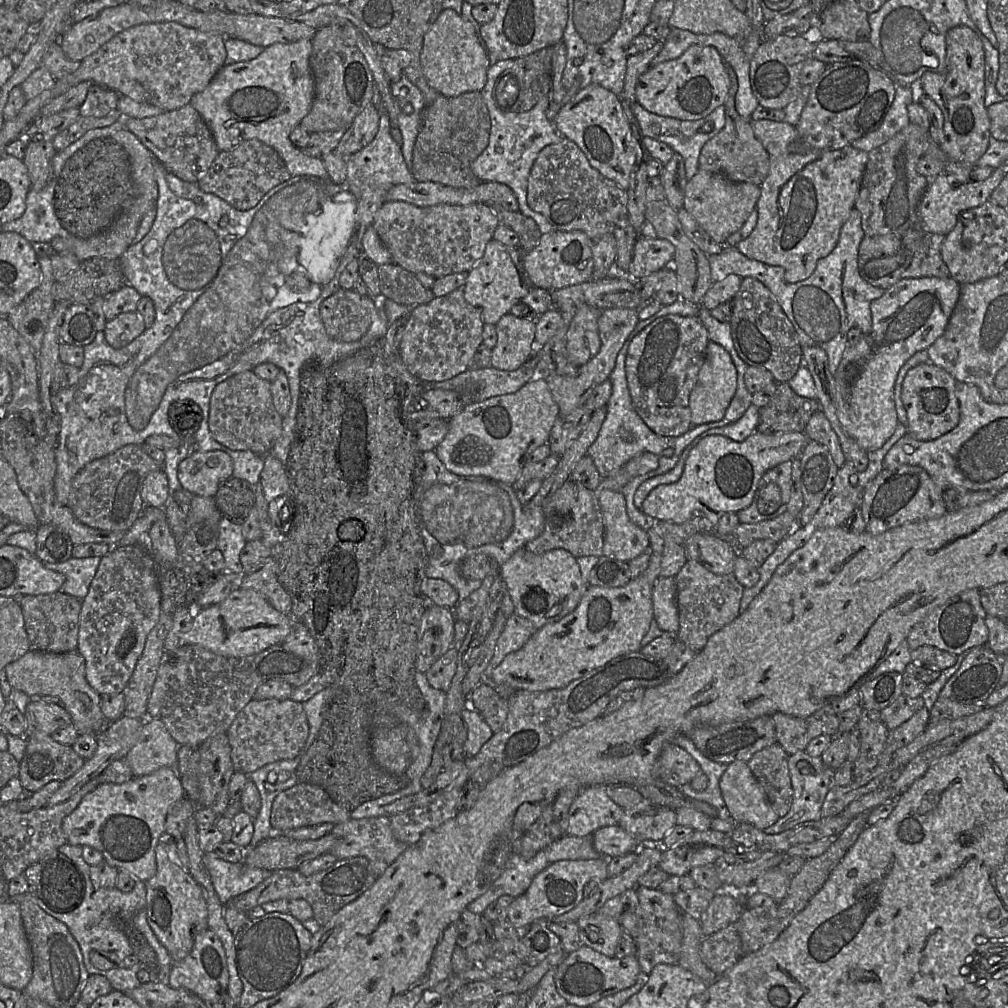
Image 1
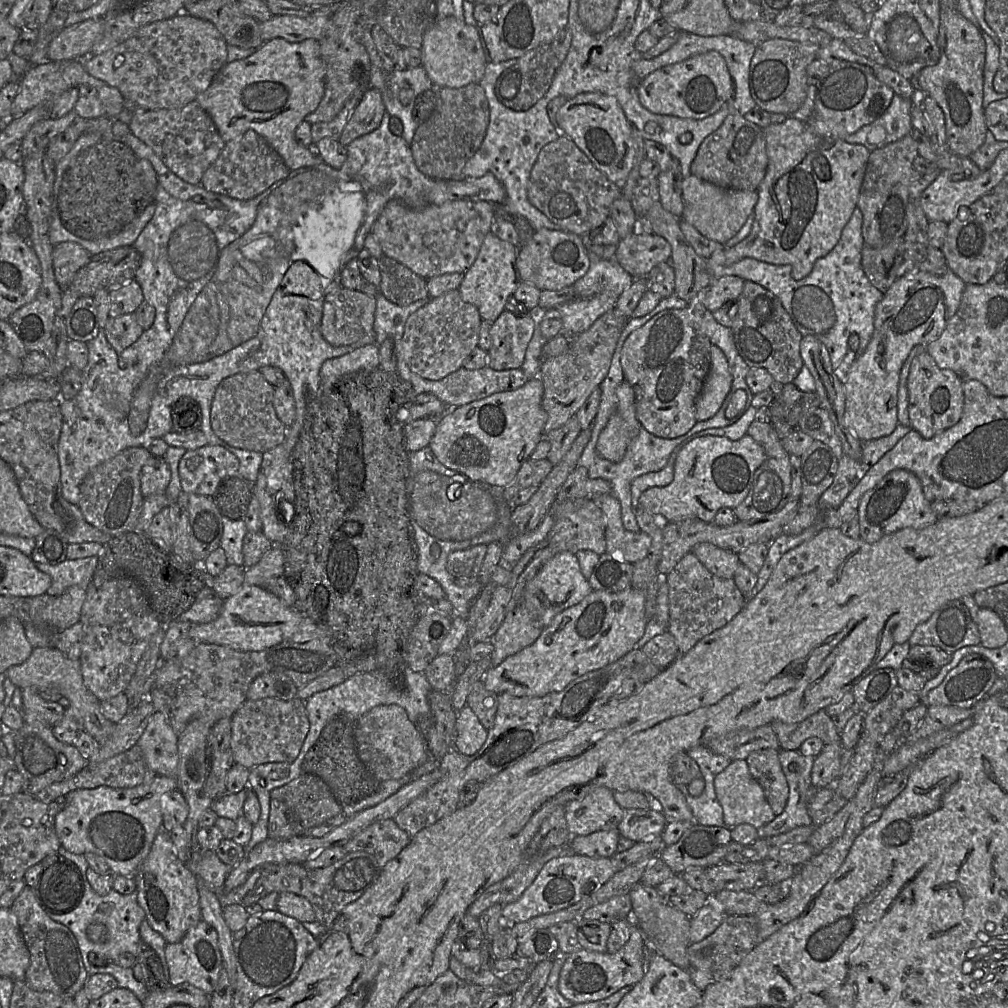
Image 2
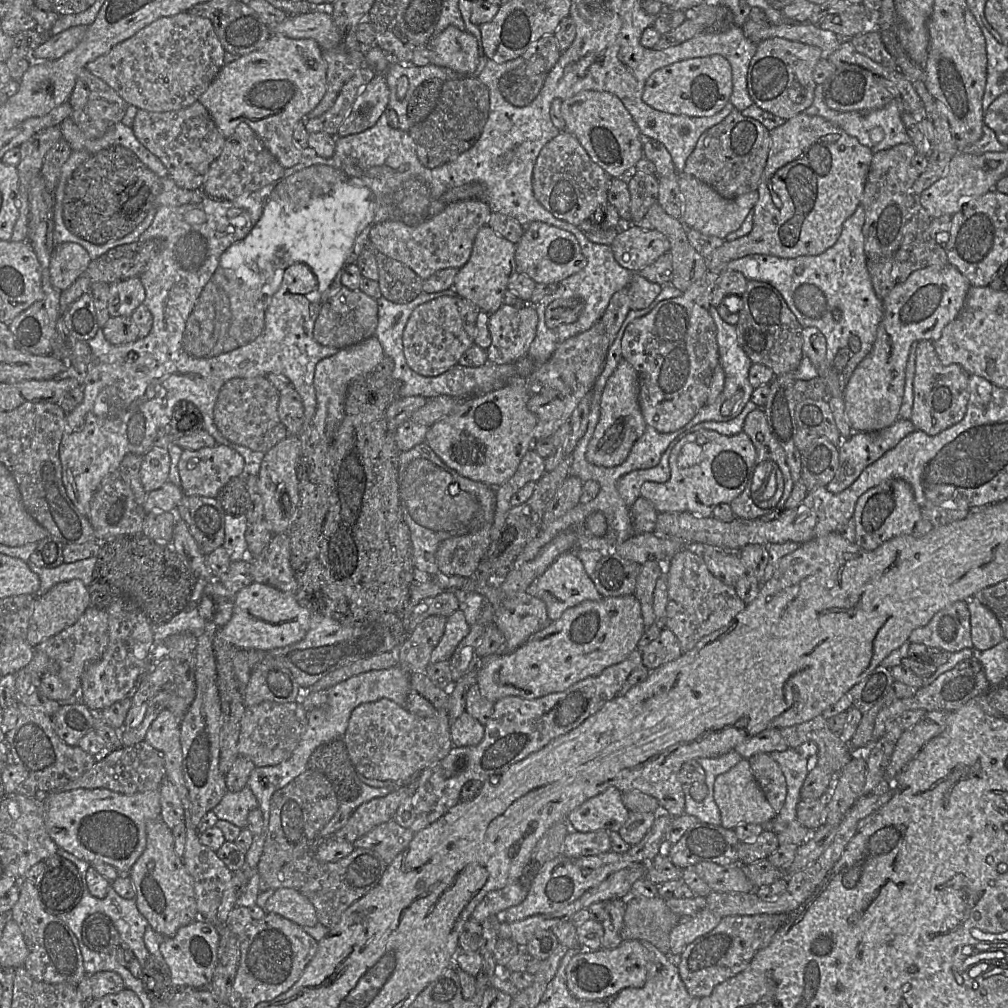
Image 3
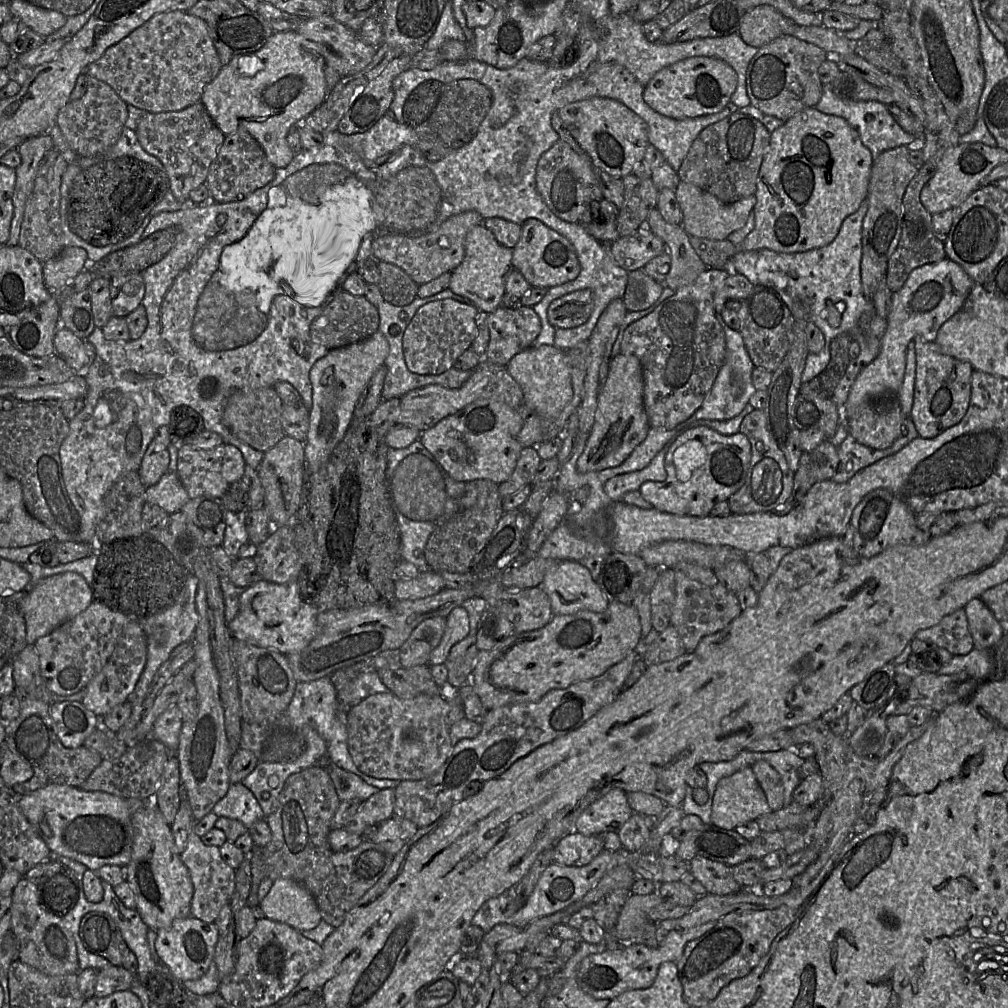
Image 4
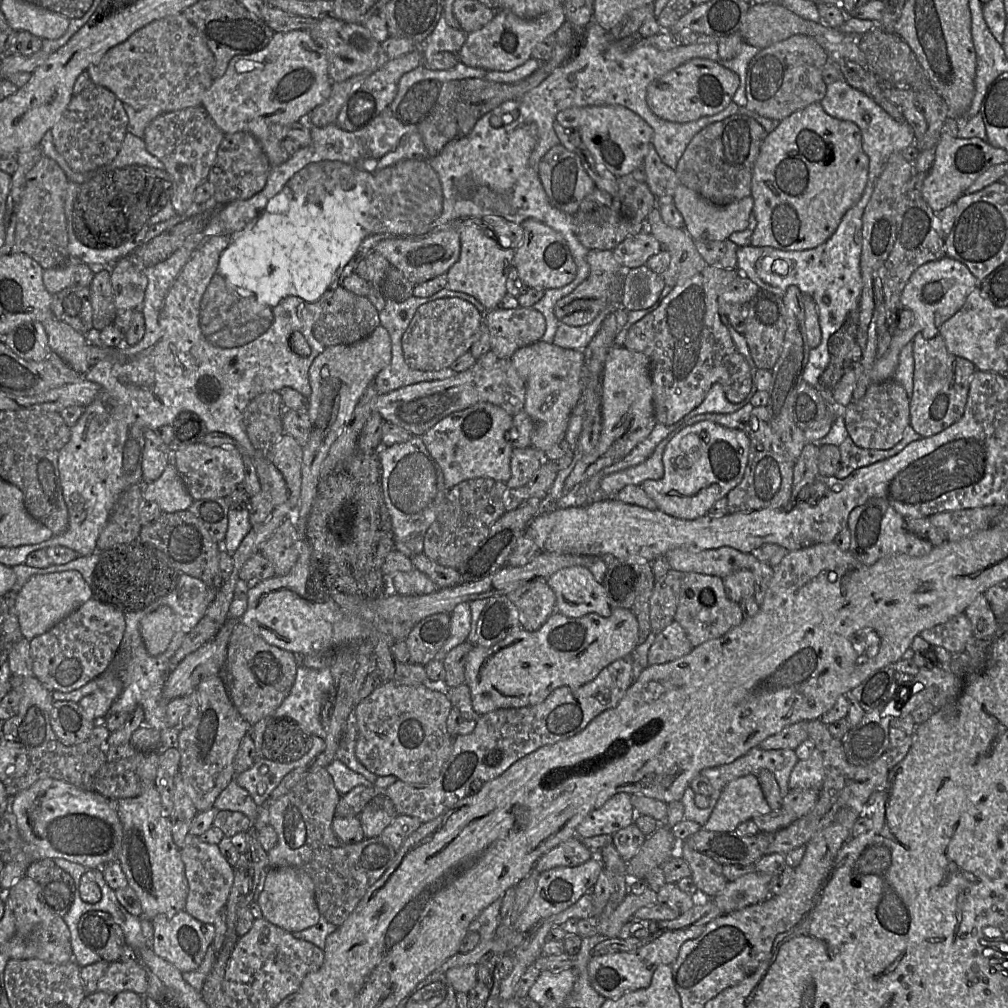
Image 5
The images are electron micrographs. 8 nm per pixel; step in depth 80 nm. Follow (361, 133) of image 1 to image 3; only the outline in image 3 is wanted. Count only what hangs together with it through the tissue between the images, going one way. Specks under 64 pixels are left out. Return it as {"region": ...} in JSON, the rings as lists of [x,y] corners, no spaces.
{"region":[[[377,74],[358,94],[338,130],[339,137],[372,128],[387,110],[390,92],[384,74]]]}

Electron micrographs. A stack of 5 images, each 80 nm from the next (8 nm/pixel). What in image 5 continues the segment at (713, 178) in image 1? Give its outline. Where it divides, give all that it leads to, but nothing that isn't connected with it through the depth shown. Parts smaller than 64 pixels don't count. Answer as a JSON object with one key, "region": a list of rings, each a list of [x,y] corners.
{"region":[[[678,185],[673,194],[675,207],[684,221],[684,230],[692,240],[724,241],[735,233],[744,231],[754,206],[753,198],[747,197],[727,206],[717,206],[683,185]]]}

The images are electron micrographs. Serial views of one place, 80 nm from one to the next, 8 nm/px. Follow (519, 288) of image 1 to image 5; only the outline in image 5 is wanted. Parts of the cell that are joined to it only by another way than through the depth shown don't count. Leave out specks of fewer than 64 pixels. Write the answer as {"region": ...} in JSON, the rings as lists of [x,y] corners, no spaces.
{"region":[[[463,219],[459,224],[460,256],[447,271],[446,288],[463,292],[476,298],[488,311],[499,307],[507,294],[506,281],[513,267],[514,251],[504,249],[482,220]]]}

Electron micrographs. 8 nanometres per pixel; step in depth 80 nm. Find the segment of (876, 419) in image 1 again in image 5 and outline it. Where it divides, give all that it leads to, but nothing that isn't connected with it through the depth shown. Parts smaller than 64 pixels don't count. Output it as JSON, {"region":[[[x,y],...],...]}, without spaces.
{"region":[[[946,255],[914,271],[901,294],[901,309],[889,348],[876,360],[870,371],[870,384],[894,379],[902,348],[913,341],[916,335],[922,335],[926,339],[938,335],[943,323],[962,308],[968,294],[978,286],[978,283],[964,264]]]}

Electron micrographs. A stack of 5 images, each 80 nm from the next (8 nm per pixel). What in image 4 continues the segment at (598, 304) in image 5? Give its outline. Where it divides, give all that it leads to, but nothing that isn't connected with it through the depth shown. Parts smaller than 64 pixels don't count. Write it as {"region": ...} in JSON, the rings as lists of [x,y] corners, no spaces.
{"region":[[[577,290],[555,299],[548,307],[548,321],[554,328],[574,328],[584,324],[594,307],[592,292]]]}

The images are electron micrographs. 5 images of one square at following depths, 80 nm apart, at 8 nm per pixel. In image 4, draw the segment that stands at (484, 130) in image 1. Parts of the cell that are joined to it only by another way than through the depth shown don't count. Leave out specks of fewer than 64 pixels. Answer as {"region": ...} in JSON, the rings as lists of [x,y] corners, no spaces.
{"region":[[[459,79],[444,83],[438,102],[430,116],[413,128],[421,153],[428,161],[436,162],[469,143],[477,134],[491,104],[492,93],[480,81]]]}

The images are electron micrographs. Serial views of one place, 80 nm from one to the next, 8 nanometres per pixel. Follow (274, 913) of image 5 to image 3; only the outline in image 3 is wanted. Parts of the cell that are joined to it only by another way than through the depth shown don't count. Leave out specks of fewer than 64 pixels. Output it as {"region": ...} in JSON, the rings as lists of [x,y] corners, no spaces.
{"region":[[[290,888],[276,890],[268,899],[265,912],[282,916],[301,927],[314,927],[318,923],[316,910],[309,899]]]}

